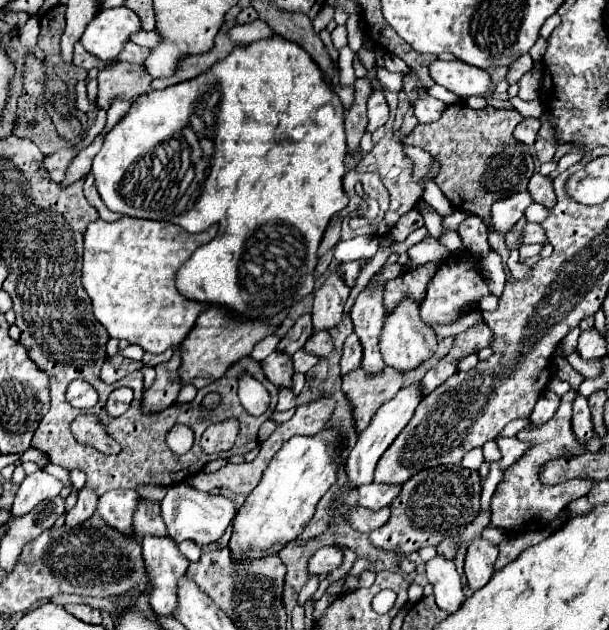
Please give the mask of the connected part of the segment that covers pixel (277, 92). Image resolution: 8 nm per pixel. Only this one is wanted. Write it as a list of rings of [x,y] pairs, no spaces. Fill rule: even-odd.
[[[275,35],[273,39],[263,39],[257,43],[249,43],[243,49],[231,51],[209,75],[201,75],[201,79],[191,79],[189,83],[179,83],[163,91],[151,91],[133,105],[129,115],[105,137],[105,143],[101,151],[93,159],[93,177],[95,177],[95,187],[103,199],[103,203],[121,215],[129,217],[139,217],[139,219],[155,219],[155,221],[169,221],[185,231],[205,231],[213,223],[219,225],[219,231],[213,241],[207,245],[201,245],[179,269],[175,275],[175,287],[177,291],[191,301],[199,301],[205,305],[213,307],[223,307],[229,313],[249,319],[249,321],[267,321],[281,313],[283,309],[289,309],[303,297],[307,297],[313,291],[315,285],[315,265],[319,261],[317,249],[323,239],[323,233],[329,225],[329,219],[341,211],[347,205],[347,195],[343,191],[343,175],[345,175],[345,153],[347,153],[347,143],[345,143],[345,129],[343,129],[343,105],[339,97],[325,85],[321,77],[321,69],[297,47],[295,43],[289,43],[287,39],[281,39]],[[187,169],[195,169],[195,179],[191,181],[189,189],[185,195],[181,195],[179,183],[185,177]]]

